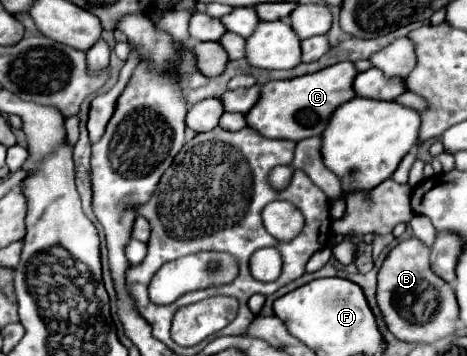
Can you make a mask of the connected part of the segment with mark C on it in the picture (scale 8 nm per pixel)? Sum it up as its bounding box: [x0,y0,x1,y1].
[247,62,357,142]

